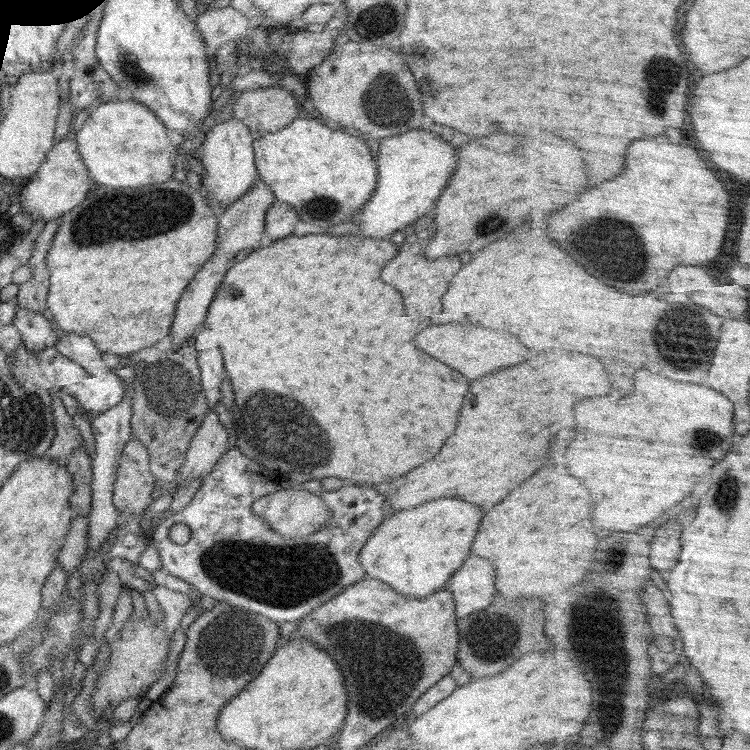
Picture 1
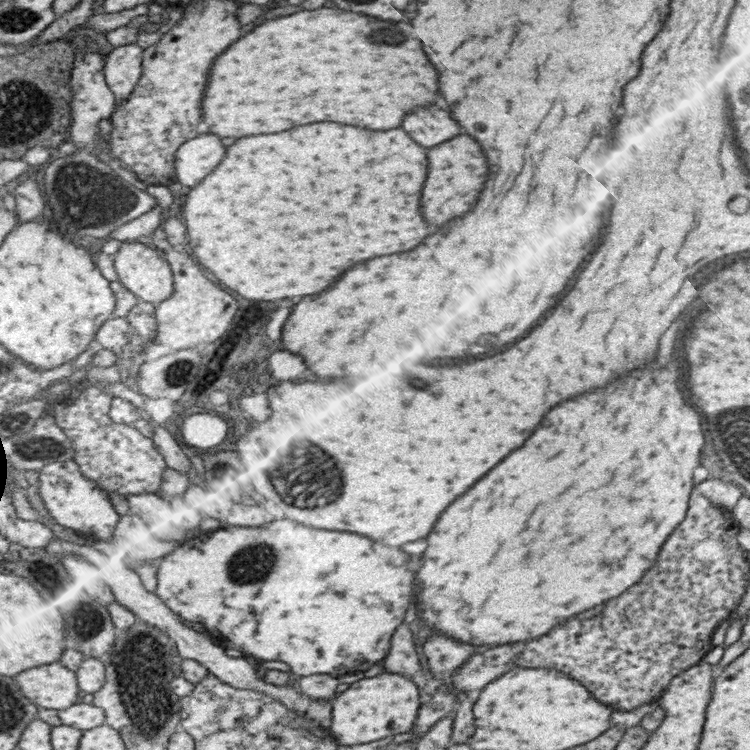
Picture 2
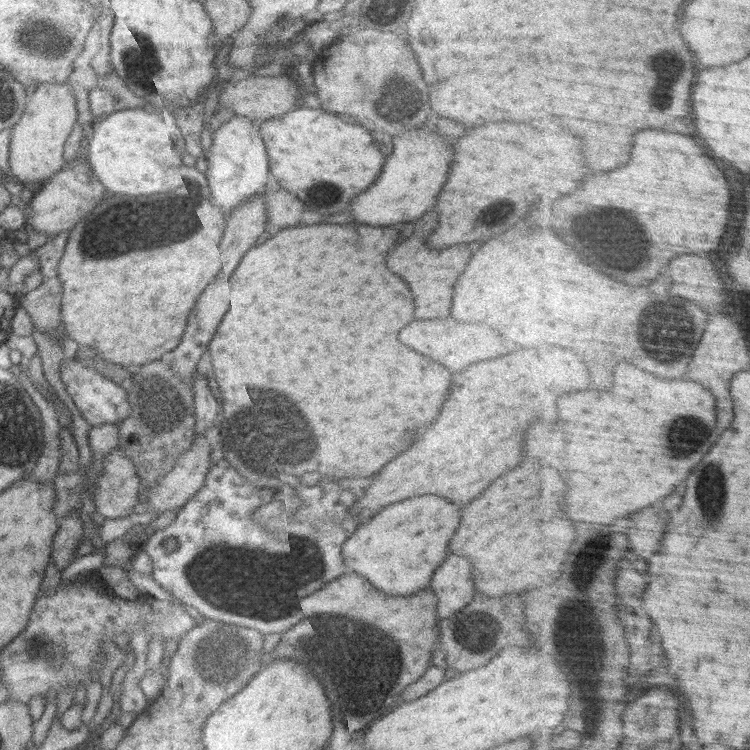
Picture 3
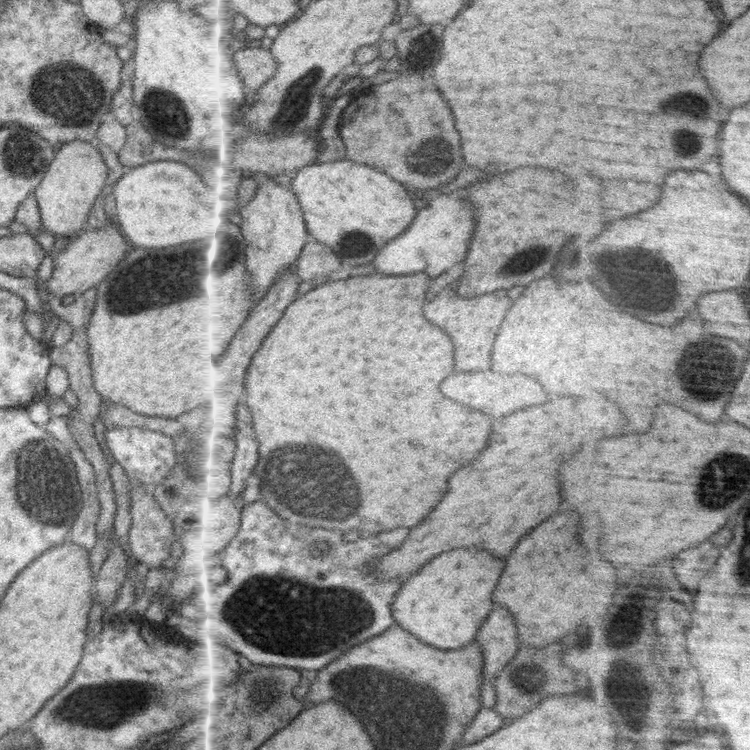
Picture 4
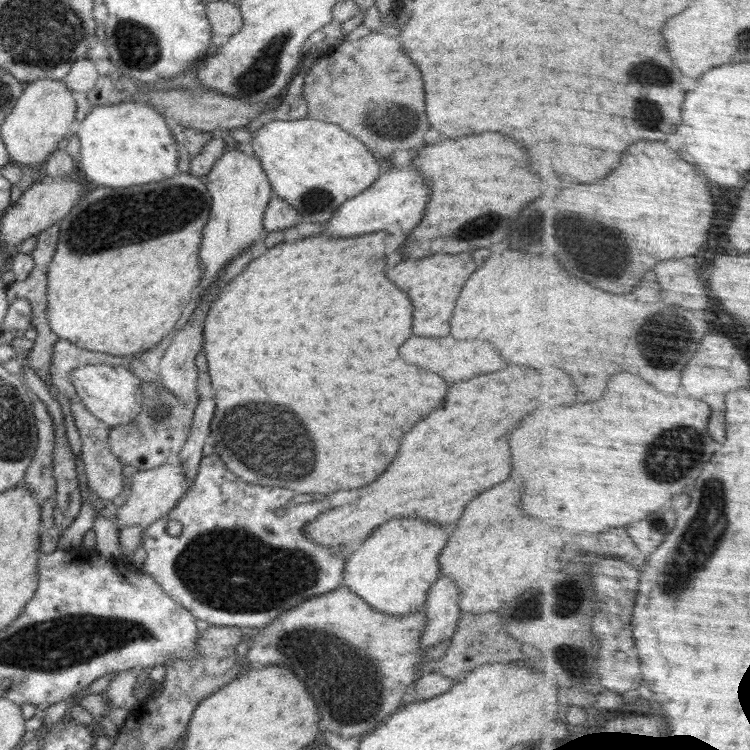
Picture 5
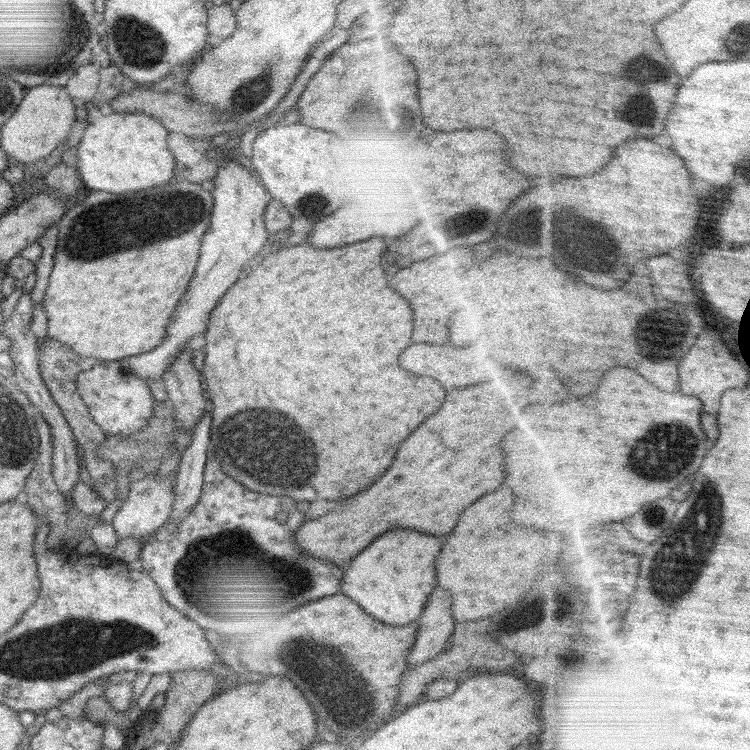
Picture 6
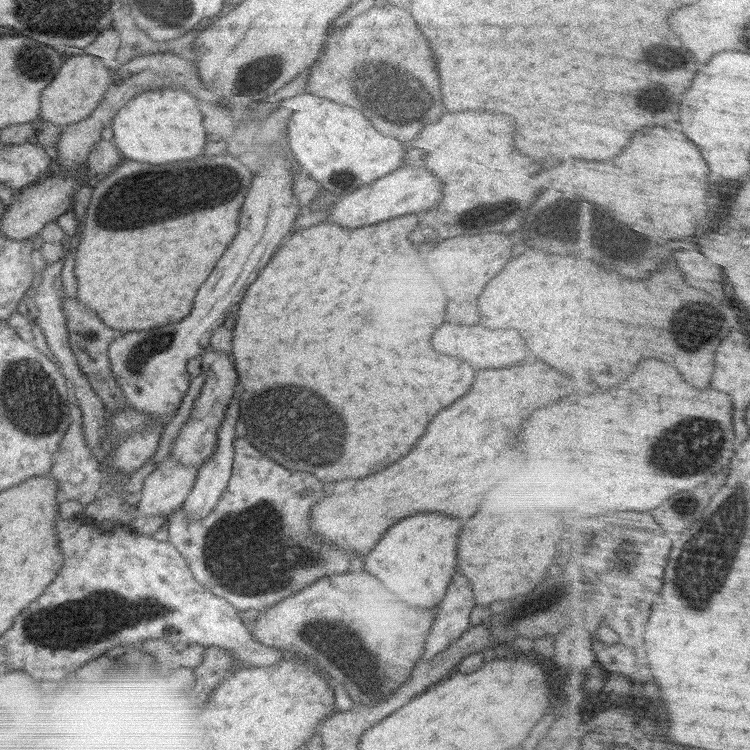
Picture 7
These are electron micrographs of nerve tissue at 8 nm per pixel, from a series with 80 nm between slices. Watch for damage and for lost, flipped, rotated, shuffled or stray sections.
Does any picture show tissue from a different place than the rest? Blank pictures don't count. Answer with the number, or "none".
2

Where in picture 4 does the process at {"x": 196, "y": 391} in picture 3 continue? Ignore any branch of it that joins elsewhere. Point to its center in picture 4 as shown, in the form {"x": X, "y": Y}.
{"x": 246, "y": 450}

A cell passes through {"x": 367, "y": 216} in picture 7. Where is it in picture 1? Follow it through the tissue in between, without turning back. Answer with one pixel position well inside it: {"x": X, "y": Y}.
{"x": 413, "y": 168}

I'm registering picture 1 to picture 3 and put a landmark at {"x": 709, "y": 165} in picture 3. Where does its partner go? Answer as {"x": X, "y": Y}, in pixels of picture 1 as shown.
{"x": 700, "y": 176}

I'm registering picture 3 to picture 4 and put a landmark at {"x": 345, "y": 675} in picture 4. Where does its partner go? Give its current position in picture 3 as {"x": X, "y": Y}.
{"x": 299, "y": 641}

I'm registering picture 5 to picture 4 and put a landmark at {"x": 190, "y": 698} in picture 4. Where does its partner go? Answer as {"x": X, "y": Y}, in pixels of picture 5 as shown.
{"x": 140, "y": 638}

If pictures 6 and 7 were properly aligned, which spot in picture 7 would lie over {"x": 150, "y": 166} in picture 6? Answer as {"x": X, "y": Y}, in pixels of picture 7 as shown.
{"x": 187, "y": 137}

